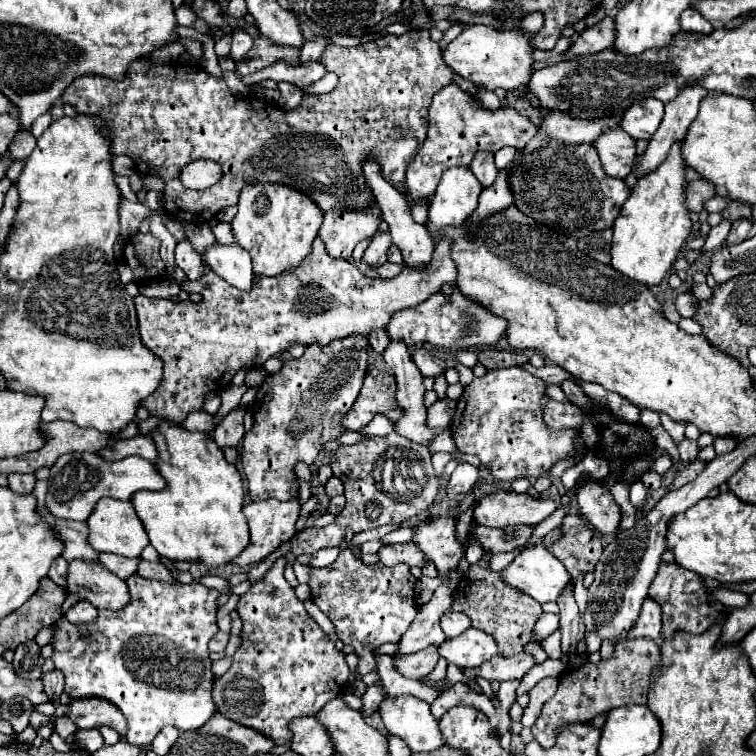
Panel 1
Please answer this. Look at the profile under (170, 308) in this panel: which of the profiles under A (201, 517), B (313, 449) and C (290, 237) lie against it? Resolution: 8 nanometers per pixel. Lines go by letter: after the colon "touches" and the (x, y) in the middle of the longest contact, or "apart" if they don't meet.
A: touches (171, 421)
B: touches (336, 338)
C: touches (293, 267)

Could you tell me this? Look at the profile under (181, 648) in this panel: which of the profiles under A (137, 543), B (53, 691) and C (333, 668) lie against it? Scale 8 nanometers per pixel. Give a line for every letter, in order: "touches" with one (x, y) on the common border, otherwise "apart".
A: apart
B: touches (63, 677)
C: touches (212, 696)

